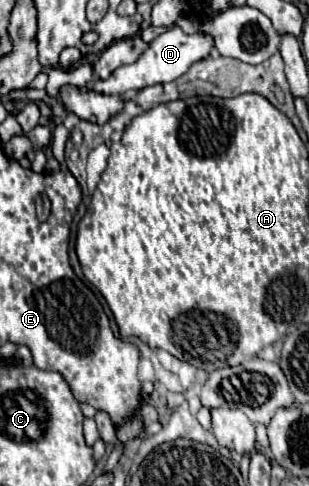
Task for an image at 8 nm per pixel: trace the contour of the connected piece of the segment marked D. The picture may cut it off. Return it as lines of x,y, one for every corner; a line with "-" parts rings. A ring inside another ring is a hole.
175,24
173,28
167,28
163,34
159,34
149,46
147,50
141,54
139,60
135,60
133,64
121,66
119,70
115,70
115,74
111,74
111,78
103,80
103,82
95,82
93,90
103,92
103,94
125,94
129,90
139,90
143,86
153,86
153,84
161,84
161,82
173,82
177,80
181,74
187,72
187,68
205,58
207,52
211,50
213,42
209,34
193,34
187,36
183,34
183,30

